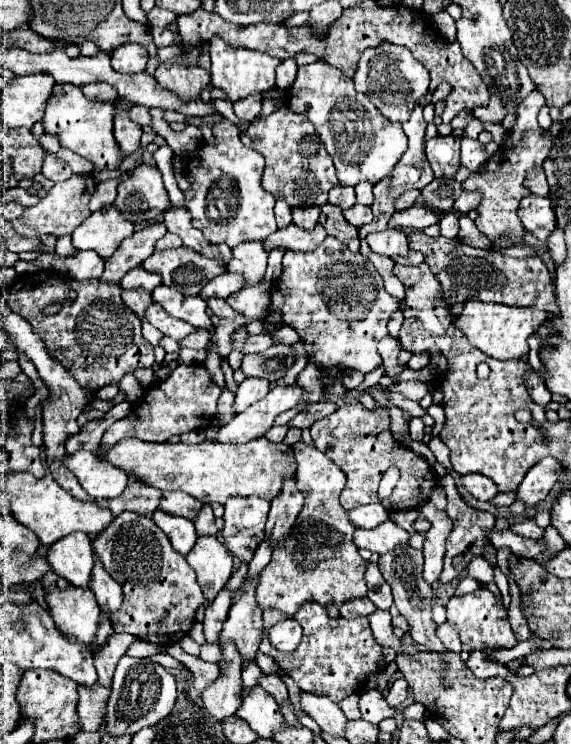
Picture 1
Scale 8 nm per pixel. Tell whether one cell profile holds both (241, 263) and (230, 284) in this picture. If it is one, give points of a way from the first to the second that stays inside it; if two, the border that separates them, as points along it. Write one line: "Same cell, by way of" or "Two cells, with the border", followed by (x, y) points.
Two cells, with the border (226, 272), (229, 272), (230, 274), (242, 275), (245, 286)

